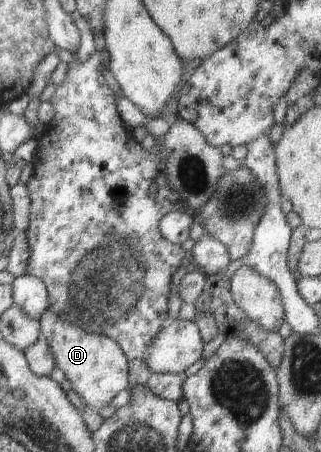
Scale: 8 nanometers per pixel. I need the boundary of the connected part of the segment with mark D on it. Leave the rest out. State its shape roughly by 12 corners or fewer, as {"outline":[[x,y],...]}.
{"outline":[[50,309],[41,336],[71,389],[98,411],[130,387],[111,338]]}

